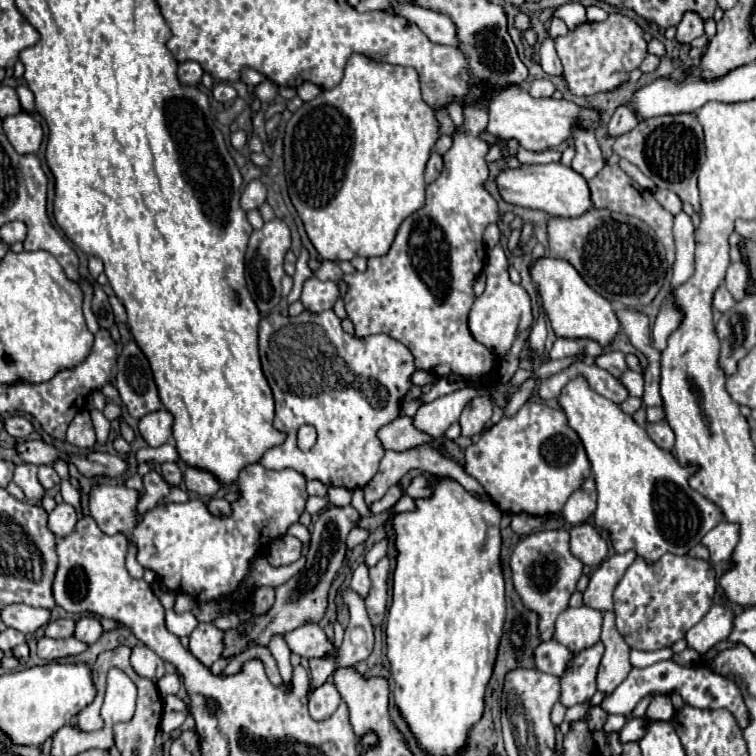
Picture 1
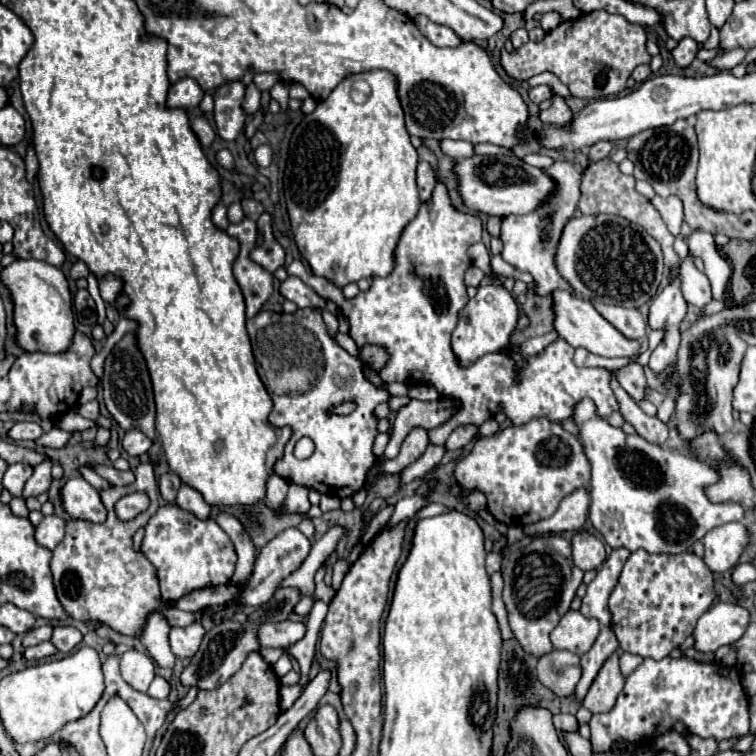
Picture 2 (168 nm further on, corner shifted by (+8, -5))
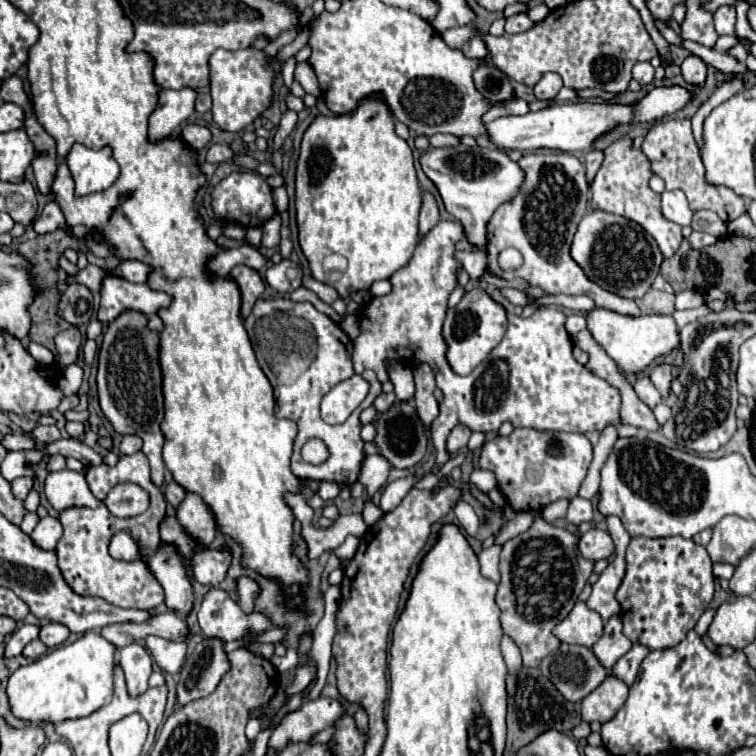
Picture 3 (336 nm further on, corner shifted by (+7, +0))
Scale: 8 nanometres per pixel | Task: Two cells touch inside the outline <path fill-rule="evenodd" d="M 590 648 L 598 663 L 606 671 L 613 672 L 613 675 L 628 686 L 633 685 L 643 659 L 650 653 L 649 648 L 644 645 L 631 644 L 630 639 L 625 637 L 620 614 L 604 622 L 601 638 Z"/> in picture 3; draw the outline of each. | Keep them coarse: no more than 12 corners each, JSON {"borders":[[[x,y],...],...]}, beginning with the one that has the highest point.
{"borders":[[[618,614],[604,622],[601,638],[590,648],[610,672],[629,652]],[[632,644],[611,672],[628,686],[633,685],[641,663],[650,650]]]}

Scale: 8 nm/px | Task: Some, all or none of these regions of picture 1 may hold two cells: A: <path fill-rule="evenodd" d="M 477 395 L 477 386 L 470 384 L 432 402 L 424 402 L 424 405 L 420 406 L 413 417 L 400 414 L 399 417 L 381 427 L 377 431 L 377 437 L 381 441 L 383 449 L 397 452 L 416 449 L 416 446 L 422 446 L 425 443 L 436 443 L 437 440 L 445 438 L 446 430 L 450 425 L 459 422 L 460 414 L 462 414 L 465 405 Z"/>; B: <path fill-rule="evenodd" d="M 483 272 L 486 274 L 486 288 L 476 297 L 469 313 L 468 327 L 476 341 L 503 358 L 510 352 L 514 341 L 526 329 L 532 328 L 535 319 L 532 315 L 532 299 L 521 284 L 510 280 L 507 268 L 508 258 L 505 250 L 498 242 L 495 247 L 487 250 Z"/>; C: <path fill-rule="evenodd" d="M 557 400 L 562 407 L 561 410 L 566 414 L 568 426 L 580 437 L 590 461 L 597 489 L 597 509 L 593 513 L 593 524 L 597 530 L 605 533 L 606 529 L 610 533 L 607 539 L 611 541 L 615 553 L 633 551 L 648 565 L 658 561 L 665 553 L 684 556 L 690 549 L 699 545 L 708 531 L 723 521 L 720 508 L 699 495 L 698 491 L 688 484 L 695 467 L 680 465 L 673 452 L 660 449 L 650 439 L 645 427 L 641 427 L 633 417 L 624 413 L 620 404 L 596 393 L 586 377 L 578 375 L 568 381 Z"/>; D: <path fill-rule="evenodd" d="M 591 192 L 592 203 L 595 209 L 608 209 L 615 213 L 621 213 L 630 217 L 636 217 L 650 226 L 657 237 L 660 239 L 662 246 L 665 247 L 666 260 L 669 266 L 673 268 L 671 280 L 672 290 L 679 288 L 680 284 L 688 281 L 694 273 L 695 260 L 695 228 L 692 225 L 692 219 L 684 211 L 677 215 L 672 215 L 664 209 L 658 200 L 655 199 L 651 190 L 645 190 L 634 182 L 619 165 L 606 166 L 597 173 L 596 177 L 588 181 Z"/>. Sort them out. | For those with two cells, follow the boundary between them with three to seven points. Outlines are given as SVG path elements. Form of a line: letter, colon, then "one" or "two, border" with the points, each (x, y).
A: two, border (413, 417), (413, 424), (436, 440)
B: one
C: one
D: two, border (674, 216), (672, 222), (674, 261), (672, 266)

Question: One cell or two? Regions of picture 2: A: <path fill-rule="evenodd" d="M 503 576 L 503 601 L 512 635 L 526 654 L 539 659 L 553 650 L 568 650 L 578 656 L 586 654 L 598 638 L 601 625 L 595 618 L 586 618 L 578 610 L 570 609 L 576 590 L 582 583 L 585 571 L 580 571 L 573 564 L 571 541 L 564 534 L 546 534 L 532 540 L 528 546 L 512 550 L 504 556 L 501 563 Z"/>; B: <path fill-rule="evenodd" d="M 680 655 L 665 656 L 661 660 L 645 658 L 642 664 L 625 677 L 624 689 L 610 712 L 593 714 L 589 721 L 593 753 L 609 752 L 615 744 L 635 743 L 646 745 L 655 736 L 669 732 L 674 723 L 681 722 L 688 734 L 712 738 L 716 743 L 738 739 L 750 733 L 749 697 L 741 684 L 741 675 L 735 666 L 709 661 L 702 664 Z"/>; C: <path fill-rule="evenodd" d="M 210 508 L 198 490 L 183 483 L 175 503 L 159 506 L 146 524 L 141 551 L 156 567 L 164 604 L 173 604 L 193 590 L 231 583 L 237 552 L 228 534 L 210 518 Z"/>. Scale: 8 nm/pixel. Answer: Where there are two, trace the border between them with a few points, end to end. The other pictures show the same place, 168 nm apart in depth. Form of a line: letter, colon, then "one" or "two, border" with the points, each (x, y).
A: two, border (570, 610), (559, 620), (549, 634), (551, 643), (555, 648)
B: one
C: two, border (175, 502), (196, 517), (209, 518)

